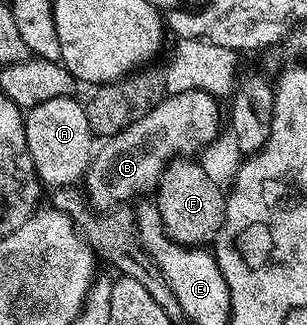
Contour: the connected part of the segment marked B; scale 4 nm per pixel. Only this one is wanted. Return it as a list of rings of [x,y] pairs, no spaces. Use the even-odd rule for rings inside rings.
[[[184,91],[162,98],[148,115],[136,119],[124,131],[109,138],[106,145],[90,159],[84,178],[84,193],[95,210],[113,209],[119,203],[130,203],[158,188],[162,172],[171,161],[201,154],[218,138],[224,125],[224,113],[218,110],[219,98],[204,91]]]

